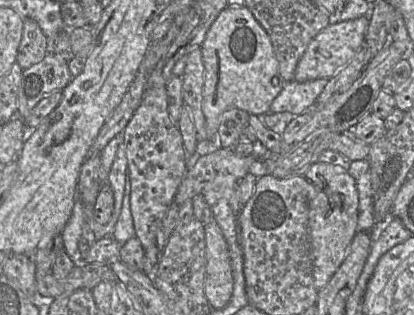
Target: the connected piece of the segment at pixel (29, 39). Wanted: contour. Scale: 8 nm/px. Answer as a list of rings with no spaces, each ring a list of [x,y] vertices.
[[[24,18],[23,34],[18,47],[16,64],[23,70],[42,61],[50,52],[50,42],[39,24]]]

